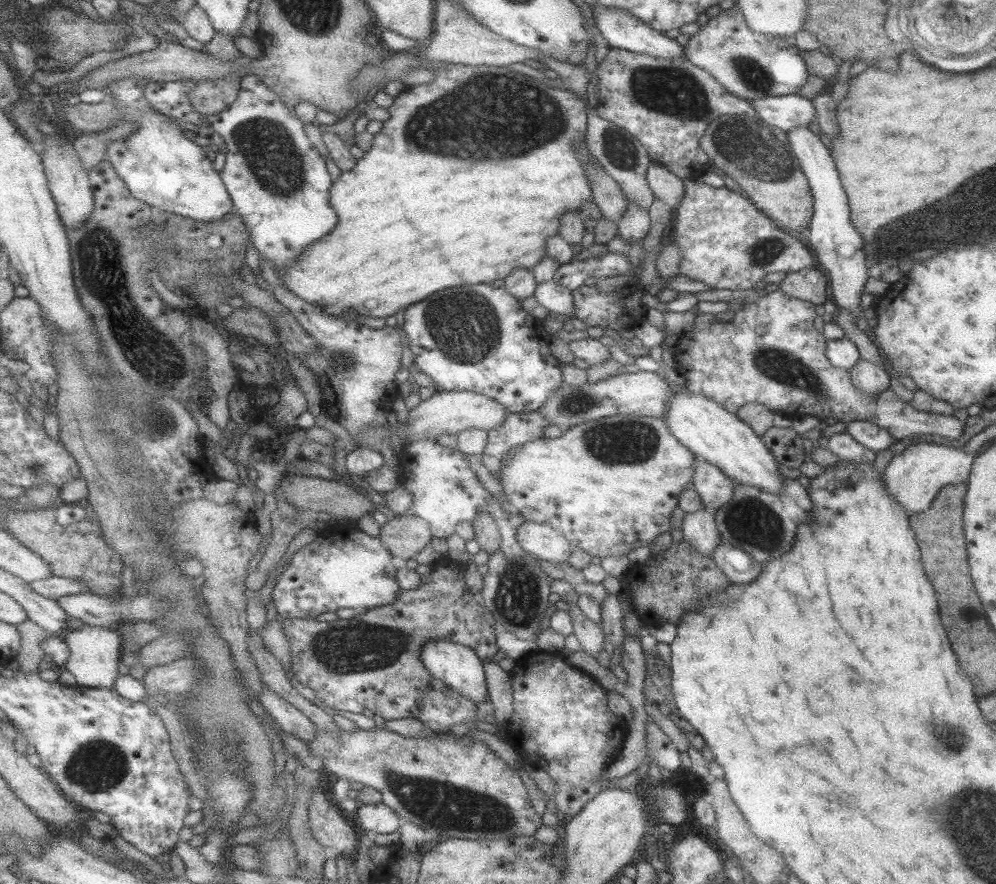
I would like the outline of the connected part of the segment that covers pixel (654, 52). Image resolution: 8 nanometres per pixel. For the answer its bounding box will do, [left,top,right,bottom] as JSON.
[592,6,683,60]

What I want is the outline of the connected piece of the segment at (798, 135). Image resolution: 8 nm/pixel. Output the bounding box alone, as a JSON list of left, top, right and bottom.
[787,127,868,324]

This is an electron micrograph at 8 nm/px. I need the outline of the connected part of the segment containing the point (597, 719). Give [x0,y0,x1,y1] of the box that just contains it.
[505,652,625,816]

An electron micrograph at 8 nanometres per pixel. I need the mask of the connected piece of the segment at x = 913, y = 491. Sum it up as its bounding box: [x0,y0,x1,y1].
[882,441,977,514]

